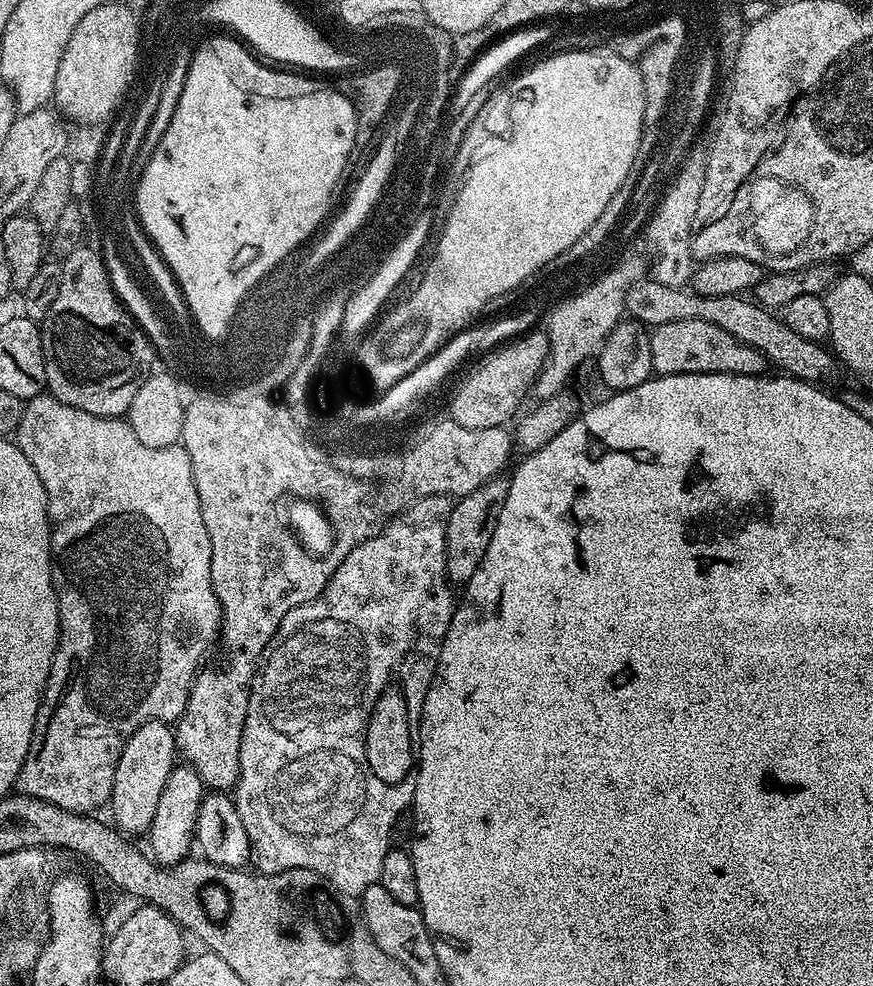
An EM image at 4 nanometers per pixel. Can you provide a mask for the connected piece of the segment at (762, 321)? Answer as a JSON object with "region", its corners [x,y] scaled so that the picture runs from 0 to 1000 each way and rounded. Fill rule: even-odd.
{"region":[[[746,282],[725,286],[719,291],[715,303],[715,315],[723,324],[741,331],[743,334],[763,331],[763,327],[786,327],[787,325],[803,325],[813,327],[832,339],[836,339],[848,349],[875,360],[876,366],[884,369],[885,374],[910,382],[911,385],[924,385],[927,389],[938,390],[939,385],[948,385],[960,374],[960,365],[943,348],[919,343],[919,339],[910,339],[905,331],[898,328],[892,319],[881,313],[871,311],[865,303],[855,303],[851,299],[842,300],[804,300],[787,291],[773,292],[758,290]]]}

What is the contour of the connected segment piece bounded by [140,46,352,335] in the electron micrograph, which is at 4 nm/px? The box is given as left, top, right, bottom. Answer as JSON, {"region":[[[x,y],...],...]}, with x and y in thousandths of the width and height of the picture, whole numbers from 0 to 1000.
{"region":[[[229,47],[220,53],[200,119],[196,121],[196,129],[188,137],[188,143],[183,145],[179,159],[168,165],[167,178],[160,187],[160,196],[163,222],[170,232],[174,233],[174,239],[179,240],[181,249],[186,249],[187,257],[195,265],[195,271],[204,278],[204,286],[208,286],[208,291],[213,293],[211,306],[214,315],[221,316],[230,324],[234,335],[259,340],[260,328],[266,324],[266,312],[270,312],[270,304],[275,304],[275,300],[289,296],[289,284],[293,284],[293,280],[298,280],[302,272],[316,272],[318,258],[341,249],[345,240],[353,239],[355,225],[375,218],[378,197],[384,196],[387,190],[385,170],[389,172],[395,169],[392,156],[401,149],[402,127],[399,104],[387,99],[364,95],[360,99],[348,101],[284,101],[278,95],[270,93],[267,85],[261,85],[260,77],[252,77],[250,55],[245,50],[234,50]]]}

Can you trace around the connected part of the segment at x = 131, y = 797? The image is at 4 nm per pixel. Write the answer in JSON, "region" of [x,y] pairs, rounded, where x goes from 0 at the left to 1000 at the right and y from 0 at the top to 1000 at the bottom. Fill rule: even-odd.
{"region":[[[173,730],[158,736],[153,744],[149,744],[144,757],[140,757],[140,765],[131,781],[131,797],[126,812],[128,828],[134,836],[132,839],[139,845],[160,844],[165,846],[173,840],[176,834],[176,822],[181,822],[181,809],[186,809],[190,789],[195,789],[199,772],[203,770],[200,767],[204,767],[202,744],[189,731]]]}

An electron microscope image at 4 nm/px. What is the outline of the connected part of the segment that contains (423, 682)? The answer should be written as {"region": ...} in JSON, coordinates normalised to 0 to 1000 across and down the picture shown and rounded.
{"region":[[[507,502],[483,504],[481,507],[478,507],[477,510],[468,511],[457,522],[446,527],[435,541],[426,544],[419,550],[415,550],[400,564],[394,565],[392,574],[387,574],[387,578],[383,578],[383,582],[378,586],[373,598],[364,608],[359,609],[356,613],[347,613],[337,619],[332,619],[328,623],[328,627],[323,627],[323,631],[318,635],[314,647],[309,647],[305,659],[298,664],[296,681],[293,685],[289,687],[289,701],[284,704],[284,723],[279,729],[279,739],[277,740],[277,748],[275,749],[275,787],[270,790],[268,796],[268,810],[270,818],[273,819],[273,830],[277,830],[277,838],[282,842],[282,846],[289,855],[289,863],[292,868],[291,876],[294,876],[292,879],[297,881],[299,885],[326,884],[333,880],[345,880],[353,886],[362,885],[370,889],[379,889],[386,906],[388,906],[391,910],[403,909],[403,911],[411,910],[412,906],[419,903],[419,899],[424,899],[434,894],[435,887],[438,886],[438,870],[442,870],[447,859],[447,853],[444,853],[444,851],[449,848],[449,835],[451,835],[462,824],[464,827],[465,820],[472,814],[472,806],[477,800],[481,725],[483,724],[483,716],[486,715],[490,698],[495,694],[495,689],[499,686],[499,676],[504,670],[506,651],[511,647],[511,639],[515,635],[520,620],[520,604],[518,609],[518,599],[520,599],[520,596],[511,582],[511,533],[518,520],[518,512],[519,508]]]}

